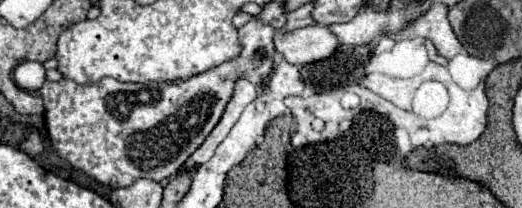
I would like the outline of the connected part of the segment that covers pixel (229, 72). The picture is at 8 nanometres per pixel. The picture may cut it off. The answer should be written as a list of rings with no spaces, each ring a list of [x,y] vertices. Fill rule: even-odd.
[[[250,20],[248,24],[244,24],[244,26],[238,30],[238,40],[240,40],[242,50],[240,50],[240,54],[238,54],[236,58],[232,58],[232,60],[228,60],[228,62],[224,62],[224,64],[220,64],[220,66],[214,66],[214,68],[210,68],[210,70],[206,70],[206,72],[202,72],[202,74],[190,76],[190,78],[186,78],[186,80],[174,80],[174,82],[144,82],[144,84],[136,84],[136,82],[118,82],[118,80],[114,80],[114,78],[102,78],[102,80],[94,82],[94,84],[76,84],[74,80],[66,80],[66,78],[60,80],[60,82],[50,82],[50,80],[46,80],[44,86],[40,88],[40,94],[42,94],[42,100],[44,100],[44,114],[46,114],[44,118],[46,118],[46,128],[48,128],[48,136],[50,136],[50,140],[52,140],[54,150],[58,152],[60,158],[68,160],[74,168],[86,172],[88,176],[96,178],[100,184],[106,184],[106,186],[110,186],[110,188],[128,186],[128,184],[132,184],[132,182],[138,180],[138,178],[152,178],[152,180],[156,180],[156,182],[166,182],[166,178],[176,176],[176,172],[180,170],[180,166],[192,156],[192,152],[204,142],[204,138],[206,138],[206,136],[212,132],[212,128],[220,122],[220,118],[222,118],[222,114],[224,114],[224,108],[226,108],[226,104],[228,104],[230,98],[232,98],[232,92],[234,92],[236,82],[238,82],[240,78],[246,78],[246,80],[250,80],[250,82],[258,88],[258,86],[262,86],[262,84],[270,78],[270,72],[272,72],[274,66],[276,66],[276,48],[274,48],[274,44],[272,44],[274,34],[276,34],[276,30],[274,30],[272,26],[262,24],[262,22],[258,22],[258,20]]]

